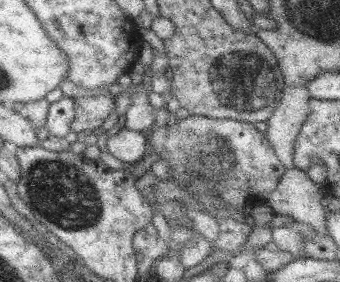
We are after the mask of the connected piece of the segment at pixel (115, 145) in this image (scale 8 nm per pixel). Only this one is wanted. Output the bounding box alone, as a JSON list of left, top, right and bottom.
[105,128,148,166]

